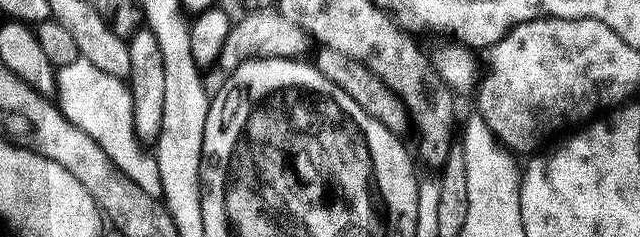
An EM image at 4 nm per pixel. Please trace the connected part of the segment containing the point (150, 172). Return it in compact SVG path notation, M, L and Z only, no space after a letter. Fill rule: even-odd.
M83 57L58 69L57 72L57 105L73 125L79 126L85 134L100 146L112 163L137 188L153 199L162 197L162 182L158 174L156 159L149 159L139 151L140 143L134 134L133 126L133 94L125 92L97 92L97 88L119 88L124 86L124 79L111 75ZM69 92L77 96L85 96L85 100L77 100L69 104Z

